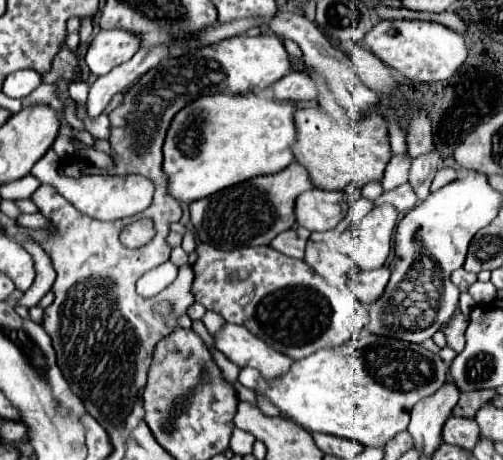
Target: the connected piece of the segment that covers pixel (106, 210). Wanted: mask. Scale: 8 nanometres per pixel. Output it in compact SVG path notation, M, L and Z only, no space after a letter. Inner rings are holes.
M49 150L35 166L33 166L33 176L41 182L41 184L49 184L53 186L61 196L65 196L65 200L69 200L71 204L75 204L77 210L81 210L83 214L97 218L97 220L119 220L119 218L127 218L133 214L143 212L153 198L153 184L143 178L143 176L81 176L81 178L65 178L57 172L57 154L53 150Z

